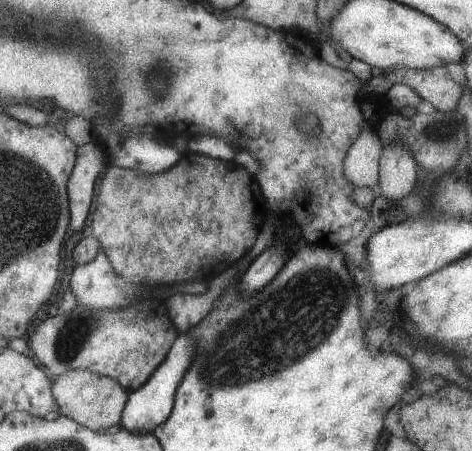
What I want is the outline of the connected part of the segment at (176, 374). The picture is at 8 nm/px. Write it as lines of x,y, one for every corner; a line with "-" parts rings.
180,335
175,341
166,361
160,365
155,374
139,389
130,393
130,397
123,411
122,427
139,433
152,433
156,427
170,419
175,406
177,389
184,379
184,371
192,363
194,345
188,335

